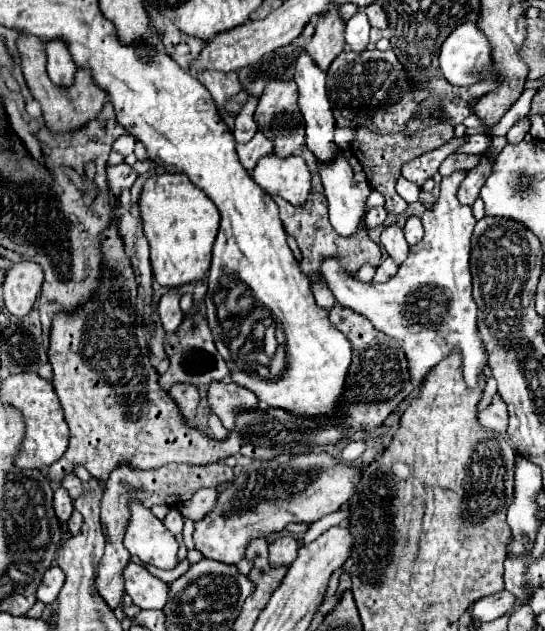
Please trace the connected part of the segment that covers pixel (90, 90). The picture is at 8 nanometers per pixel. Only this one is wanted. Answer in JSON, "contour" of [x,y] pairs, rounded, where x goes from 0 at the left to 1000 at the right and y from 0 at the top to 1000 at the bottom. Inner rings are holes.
{"contour":[[[37,57],[33,60],[33,79],[40,86],[40,111],[44,111],[44,124],[48,133],[59,146],[59,152],[73,162],[77,168],[77,184],[84,190],[84,203],[99,212],[106,209],[128,209],[128,206],[143,206],[143,200],[154,200],[158,193],[165,193],[165,187],[180,184],[187,177],[187,168],[194,162],[194,146],[183,143],[165,120],[165,111],[143,111],[139,114],[139,130],[132,139],[106,139],[95,133],[95,127],[84,117],[84,86],[77,82],[77,63],[62,60],[62,57]]]}

